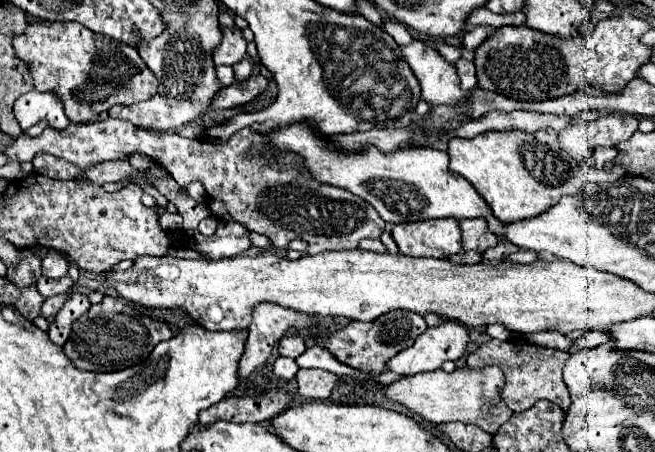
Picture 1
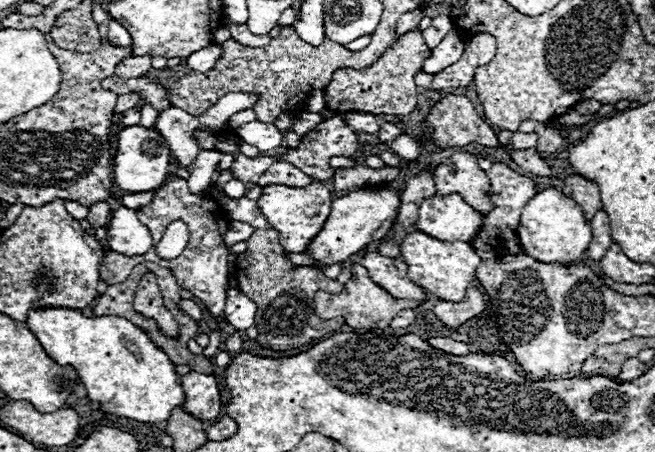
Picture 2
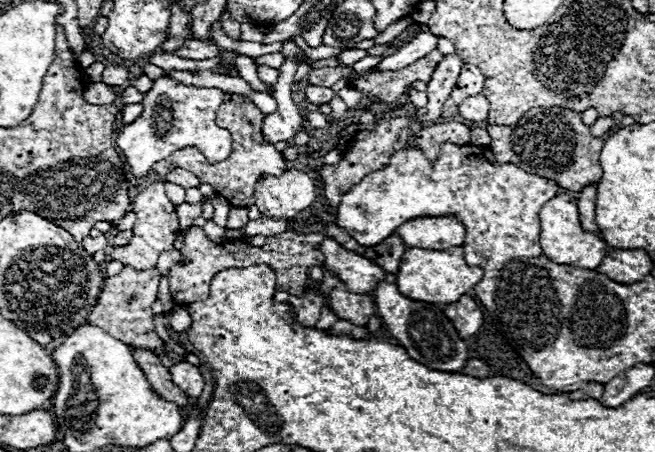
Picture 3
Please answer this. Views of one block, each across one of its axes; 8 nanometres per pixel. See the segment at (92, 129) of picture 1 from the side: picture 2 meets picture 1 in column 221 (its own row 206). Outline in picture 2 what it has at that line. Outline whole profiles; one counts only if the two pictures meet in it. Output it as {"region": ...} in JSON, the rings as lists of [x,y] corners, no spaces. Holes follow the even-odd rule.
{"region":[[[178,178],[178,180],[168,182],[154,196],[154,200],[150,204],[140,208],[138,210],[138,218],[152,232],[152,238],[156,242],[160,240],[162,232],[168,228],[170,222],[182,220],[190,228],[190,240],[188,240],[186,250],[174,260],[162,260],[162,258],[156,256],[154,250],[146,252],[144,256],[134,256],[134,258],[120,256],[117,252],[106,250],[104,258],[100,262],[100,278],[106,284],[122,284],[130,276],[130,270],[136,264],[140,264],[140,262],[156,262],[156,264],[164,266],[166,270],[170,270],[172,276],[176,278],[178,286],[188,290],[192,296],[196,296],[204,304],[204,308],[218,322],[222,322],[224,320],[224,302],[226,302],[226,284],[228,284],[228,250],[226,250],[222,238],[224,238],[224,234],[228,230],[230,220],[228,220],[226,212],[220,208],[220,204],[216,200],[212,200],[212,198],[200,198],[200,196],[192,194],[188,190],[188,182]]]}

